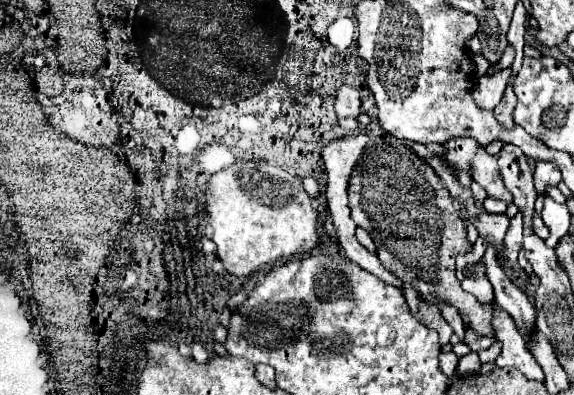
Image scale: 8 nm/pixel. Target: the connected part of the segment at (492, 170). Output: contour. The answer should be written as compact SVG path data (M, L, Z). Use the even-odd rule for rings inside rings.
M478 149L478 153L470 161L470 167L472 167L472 179L478 181L490 197L512 203L512 195L508 195L508 191L504 187L504 181L502 181L494 155L488 155L484 149Z

